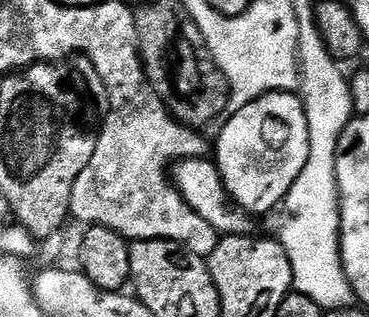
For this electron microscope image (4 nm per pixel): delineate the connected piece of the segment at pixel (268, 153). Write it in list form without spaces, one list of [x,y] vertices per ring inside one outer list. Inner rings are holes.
[[[271,91],[269,94],[254,99],[249,105],[245,105],[239,111],[234,112],[230,118],[231,120],[220,129],[219,140],[213,143],[213,162],[219,169],[219,175],[223,179],[223,184],[231,197],[232,203],[239,210],[247,212],[252,217],[267,215],[274,207],[278,208],[283,200],[287,198],[289,189],[293,189],[293,181],[297,181],[297,177],[301,177],[301,169],[305,169],[305,161],[309,161],[309,125],[307,124],[307,114],[303,108],[303,100],[299,98],[298,94],[290,91]]]

